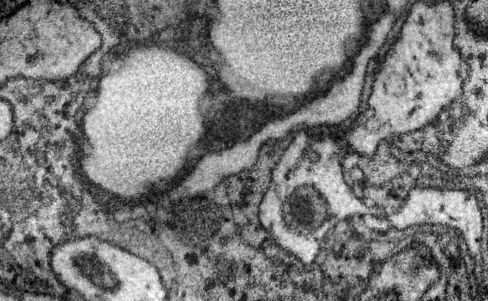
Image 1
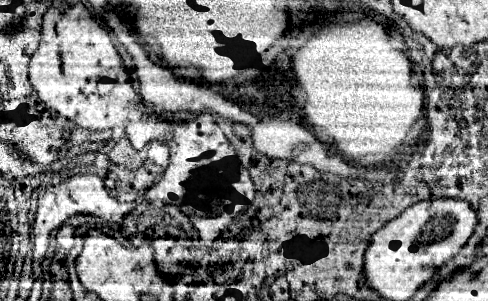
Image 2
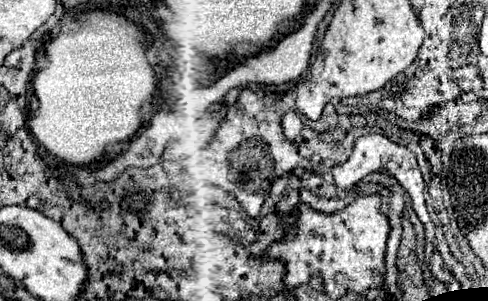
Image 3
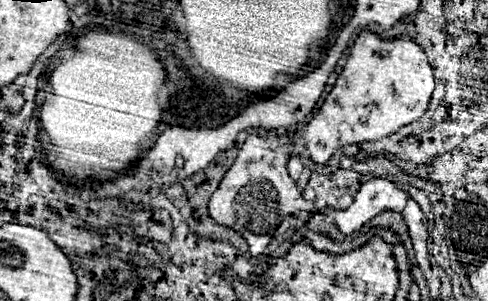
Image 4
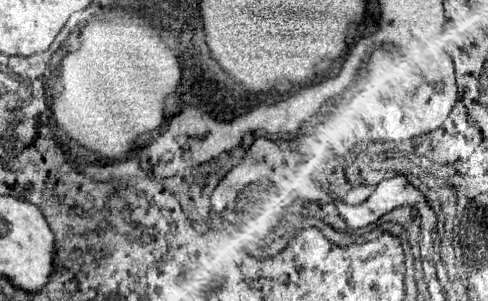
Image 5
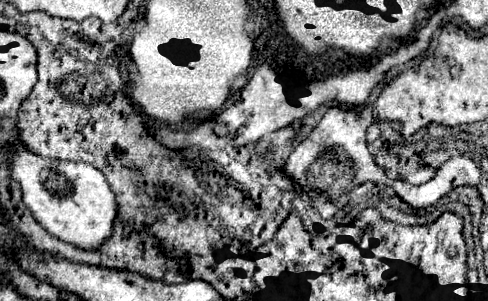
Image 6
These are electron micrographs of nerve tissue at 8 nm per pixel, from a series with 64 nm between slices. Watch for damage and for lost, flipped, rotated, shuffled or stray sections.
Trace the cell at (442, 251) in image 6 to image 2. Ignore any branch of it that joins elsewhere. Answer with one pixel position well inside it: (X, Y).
(117, 276)

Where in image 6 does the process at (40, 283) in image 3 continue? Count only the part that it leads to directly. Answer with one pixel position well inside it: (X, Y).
(74, 202)

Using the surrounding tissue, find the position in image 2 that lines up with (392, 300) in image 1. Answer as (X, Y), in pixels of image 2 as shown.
(130, 294)

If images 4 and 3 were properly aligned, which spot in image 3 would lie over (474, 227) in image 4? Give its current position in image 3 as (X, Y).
(471, 175)

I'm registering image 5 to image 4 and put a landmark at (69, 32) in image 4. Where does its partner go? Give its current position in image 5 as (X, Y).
(87, 15)

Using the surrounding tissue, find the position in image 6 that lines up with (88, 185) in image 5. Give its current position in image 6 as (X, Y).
(159, 155)

